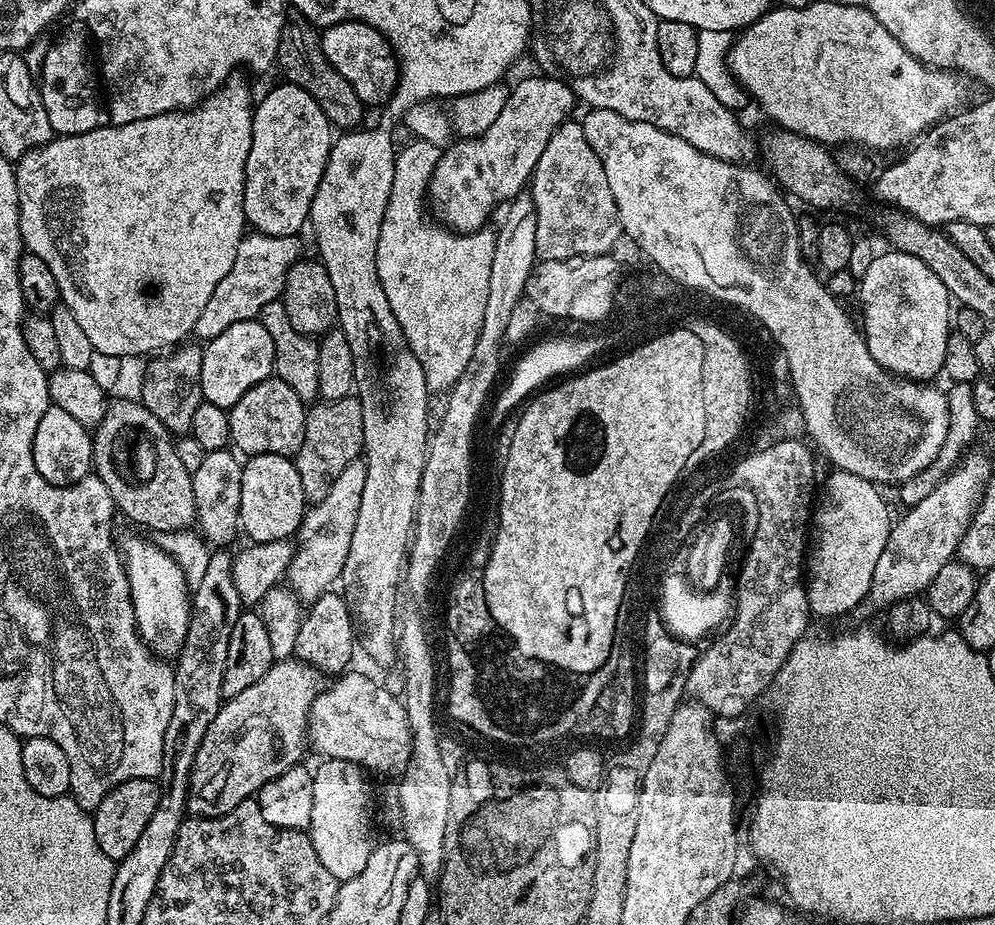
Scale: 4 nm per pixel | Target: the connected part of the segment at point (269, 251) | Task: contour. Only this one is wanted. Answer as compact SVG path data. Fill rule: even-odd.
M245 235L238 246L234 266L230 266L230 274L226 274L226 278L222 278L222 282L214 286L210 302L206 302L202 314L198 314L195 339L200 342L210 341L222 334L226 326L234 326L234 322L257 319L262 306L281 299L286 274L290 266L302 256L298 241L296 236Z

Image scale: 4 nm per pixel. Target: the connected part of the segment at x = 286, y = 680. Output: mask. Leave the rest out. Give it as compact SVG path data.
M281 659L272 663L254 686L227 697L214 722L210 722L188 779L188 812L192 816L226 814L238 802L253 799L263 784L303 761L300 759L304 748L306 752L308 711L326 680L302 660Z

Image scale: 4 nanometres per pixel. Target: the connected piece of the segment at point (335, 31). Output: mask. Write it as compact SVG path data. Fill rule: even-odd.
M342 20L323 29L320 41L330 66L334 66L334 70L350 82L354 94L358 94L364 105L387 105L400 82L400 66L396 63L395 52L381 32L360 20Z

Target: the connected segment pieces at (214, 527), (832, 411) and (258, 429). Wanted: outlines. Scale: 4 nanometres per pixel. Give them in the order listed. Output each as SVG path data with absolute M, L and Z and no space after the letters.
M223 448L205 452L198 470L192 474L194 506L196 507L195 527L199 535L212 546L228 546L241 531L240 507L242 506L242 464L235 451Z
M594 108L585 113L582 123L586 130L586 142L594 146L594 154L598 154L602 170L606 170L606 182L610 182L610 194L614 194L614 202L618 206L620 227L629 241L638 236L638 232L642 234L648 222L654 228L654 224L662 220L672 220L672 224L694 230L696 244L700 244L702 238L702 242L708 242L708 236L712 240L722 238L724 280L718 282L724 284L716 284L720 288L707 288L703 295L726 302L733 309L741 308L752 315L753 321L768 324L774 329L784 351L786 376L791 383L795 403L800 403L798 415L803 420L803 431L808 431L807 439L814 445L815 451L819 455L821 452L833 464L833 469L858 474L858 478L866 478L877 486L902 485L930 466L946 441L947 426L950 424L947 395L931 388L931 383L893 376L874 362L868 341L861 329L848 321L840 305L843 303L829 294L823 279L819 280L812 273L813 265L800 249L797 217L792 216L785 193L756 166L731 164L714 158L690 146L690 142L682 142L682 138L666 130L658 130L658 126L627 120L622 118L622 114L614 114L614 110Z
M274 374L258 382L258 386L250 386L250 390L246 390L246 394L242 394L242 398L238 398L238 402L234 402L234 406L227 409L227 414L230 422L230 441L235 451L245 457L278 454L292 458L302 446L304 423L308 417L305 401L300 400L298 394L294 394L294 390L290 390L290 386L286 386L286 382L282 382Z

